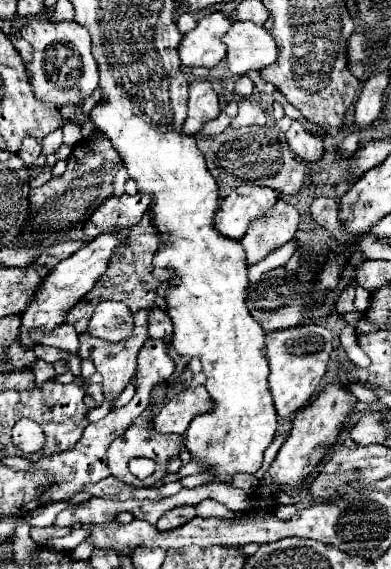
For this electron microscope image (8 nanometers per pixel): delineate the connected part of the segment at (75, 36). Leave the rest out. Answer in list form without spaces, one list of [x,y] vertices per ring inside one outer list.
[[[32,18],[20,30],[22,38],[32,44],[32,58],[26,62],[26,72],[34,96],[54,108],[76,106],[80,108],[86,98],[98,88],[98,64],[90,52],[88,30],[76,22],[50,22],[44,18]]]

